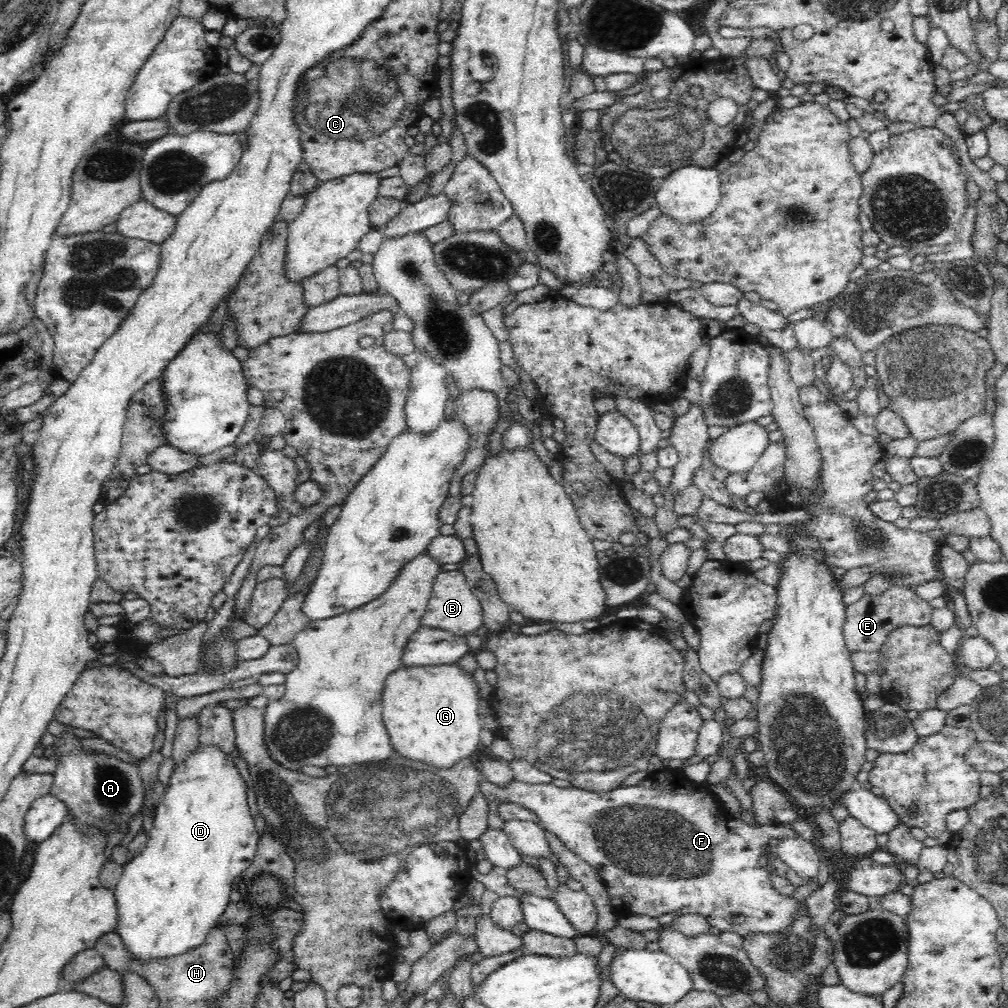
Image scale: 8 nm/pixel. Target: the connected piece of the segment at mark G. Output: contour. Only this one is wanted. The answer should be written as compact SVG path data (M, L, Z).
M456 662L428 666L400 666L385 680L381 705L388 737L398 757L440 768L475 757L480 746L478 684Z

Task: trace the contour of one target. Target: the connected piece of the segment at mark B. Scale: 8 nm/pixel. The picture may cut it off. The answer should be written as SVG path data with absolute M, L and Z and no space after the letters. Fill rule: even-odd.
M441 571L436 574L427 609L422 616L421 626L448 630L453 636L465 637L483 624L482 606L471 591L462 571Z

